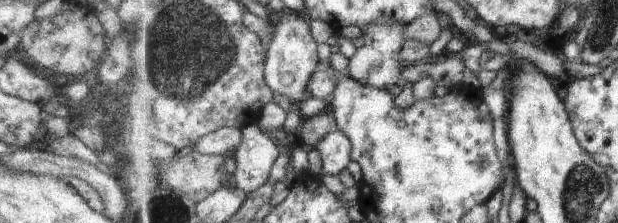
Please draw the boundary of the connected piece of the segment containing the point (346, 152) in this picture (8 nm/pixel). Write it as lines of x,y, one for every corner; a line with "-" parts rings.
338,129
336,132
330,132
320,144
318,144
318,152
323,160
323,173
338,176
340,172
344,172
350,162
353,161
352,140
348,134
344,134

